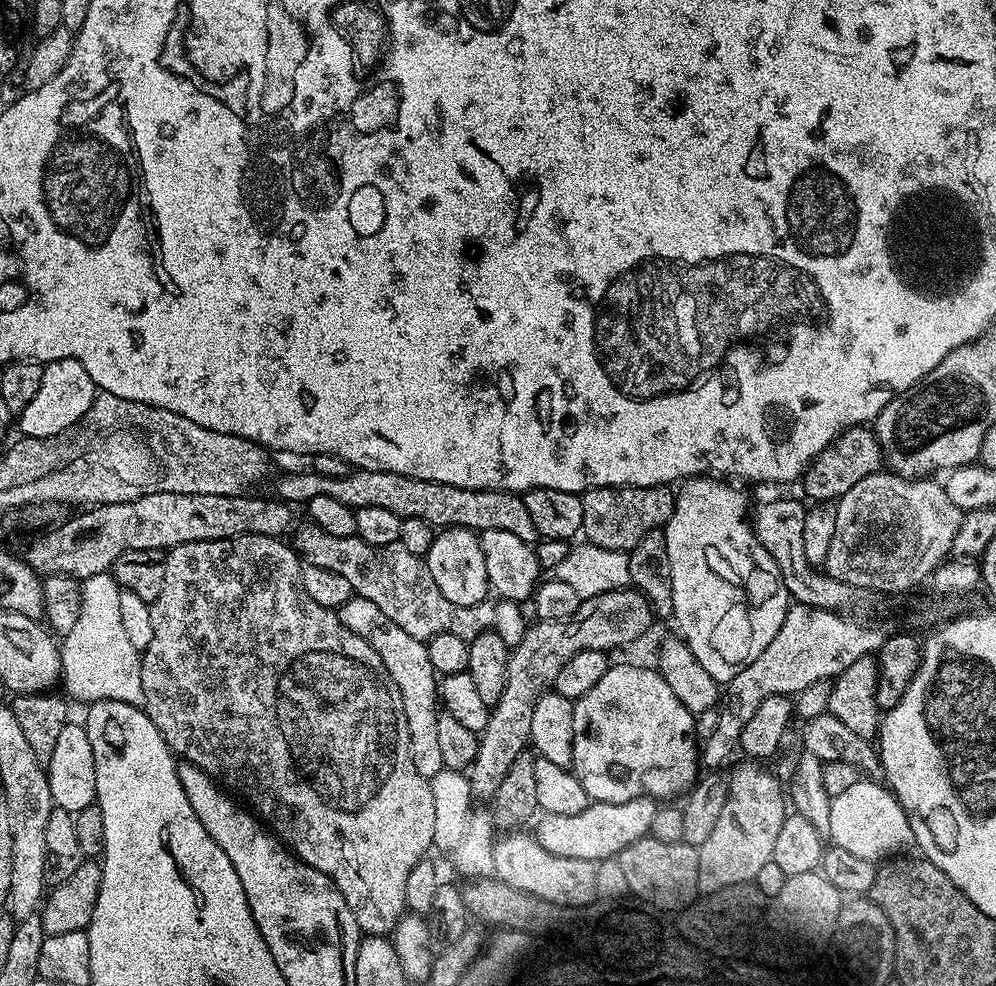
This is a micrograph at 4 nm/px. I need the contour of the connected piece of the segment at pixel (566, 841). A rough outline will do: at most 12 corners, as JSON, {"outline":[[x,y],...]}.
{"outline":[[651,795],[543,813],[546,850],[593,862],[649,835]]}

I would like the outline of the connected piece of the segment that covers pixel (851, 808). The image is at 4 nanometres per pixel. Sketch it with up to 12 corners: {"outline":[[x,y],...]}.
{"outline":[[858,778],[831,799],[830,838],[884,862],[913,843],[892,788]]}

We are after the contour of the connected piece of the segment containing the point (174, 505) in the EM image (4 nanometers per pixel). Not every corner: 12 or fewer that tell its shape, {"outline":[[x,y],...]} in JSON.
{"outline":[[146,494],[61,519],[22,559],[83,582],[134,550],[284,538],[256,494]]}

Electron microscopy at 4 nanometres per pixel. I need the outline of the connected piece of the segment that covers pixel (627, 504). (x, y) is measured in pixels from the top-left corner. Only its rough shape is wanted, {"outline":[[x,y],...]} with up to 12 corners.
{"outline":[[668,486],[590,488],[582,536],[631,552],[663,529],[676,505]]}

